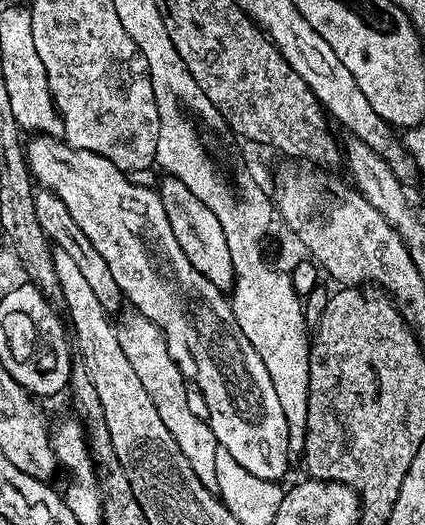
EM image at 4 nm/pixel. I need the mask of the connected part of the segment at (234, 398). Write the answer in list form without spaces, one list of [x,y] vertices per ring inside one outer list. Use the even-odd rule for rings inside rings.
[[[36,135],[31,139],[33,141],[29,140],[26,145],[26,156],[33,178],[43,188],[58,195],[66,207],[70,207],[74,223],[78,223],[86,239],[94,243],[94,251],[106,259],[106,267],[110,267],[110,275],[114,275],[114,283],[118,283],[127,304],[129,301],[132,304],[129,306],[135,312],[146,315],[146,319],[150,319],[164,332],[166,347],[174,363],[178,363],[182,375],[195,388],[196,385],[200,388],[200,397],[208,408],[208,426],[214,431],[221,449],[234,455],[234,459],[238,459],[238,463],[242,463],[250,475],[263,481],[279,482],[290,461],[288,425],[270,373],[258,351],[242,333],[232,313],[229,298],[190,263],[186,251],[170,227],[170,219],[166,217],[166,207],[162,205],[159,192],[146,185],[137,185],[127,172],[118,168],[110,159],[90,150],[75,149],[59,136]]]

